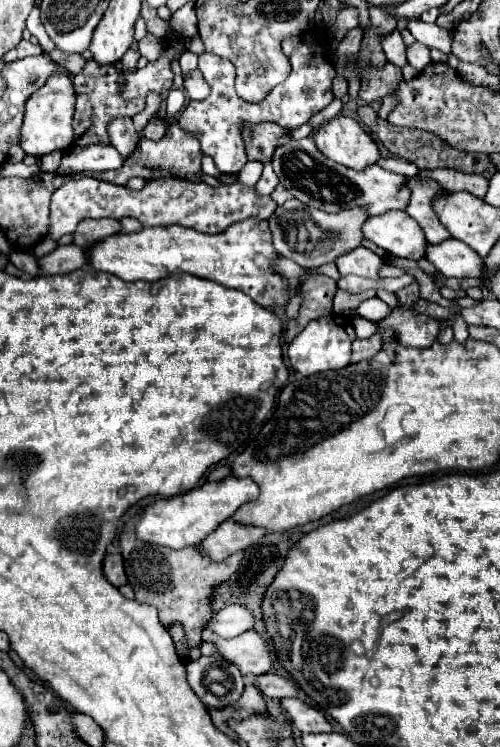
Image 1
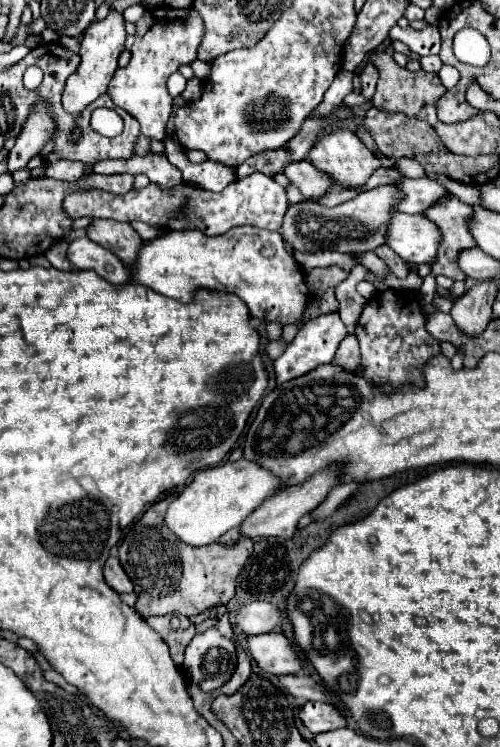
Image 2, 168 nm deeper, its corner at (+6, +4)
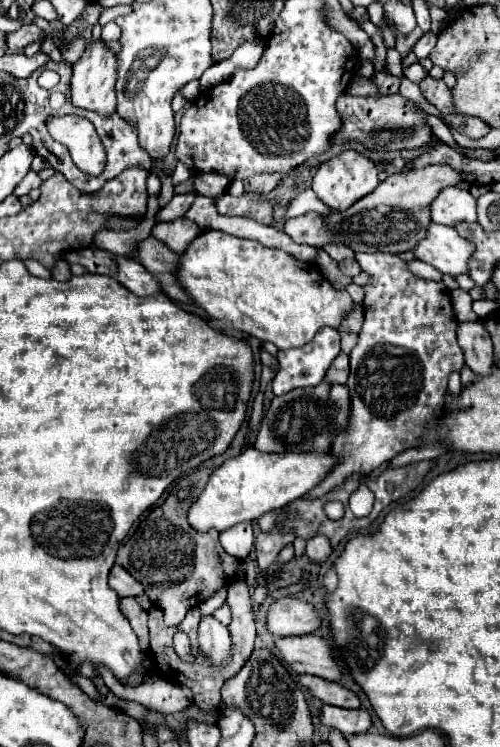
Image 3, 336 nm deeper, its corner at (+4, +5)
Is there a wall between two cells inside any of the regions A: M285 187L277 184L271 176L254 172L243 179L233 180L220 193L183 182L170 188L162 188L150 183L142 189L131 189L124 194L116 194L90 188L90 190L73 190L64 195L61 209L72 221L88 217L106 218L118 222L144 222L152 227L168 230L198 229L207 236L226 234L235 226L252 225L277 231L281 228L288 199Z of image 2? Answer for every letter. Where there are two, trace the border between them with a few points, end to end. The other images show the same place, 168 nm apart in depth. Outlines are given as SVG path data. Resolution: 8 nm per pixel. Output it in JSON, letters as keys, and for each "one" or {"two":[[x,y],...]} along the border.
{"A":"one"}

